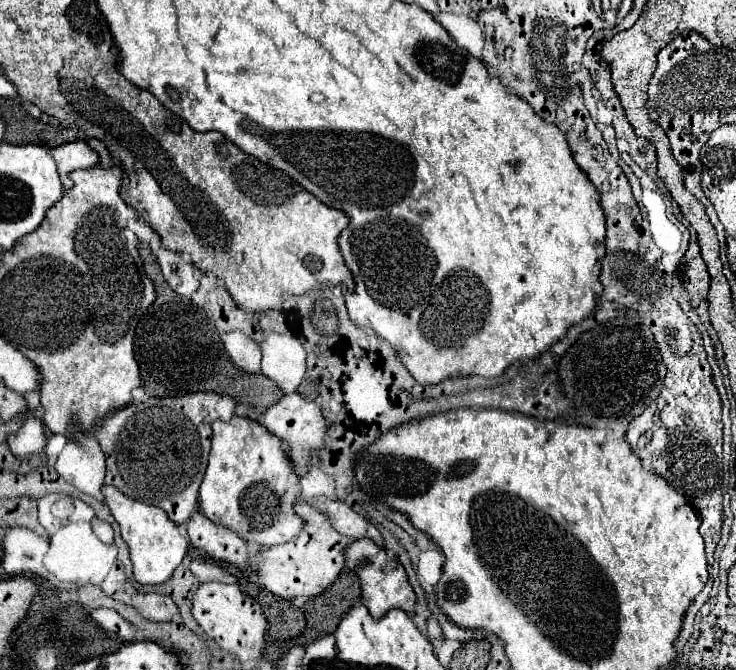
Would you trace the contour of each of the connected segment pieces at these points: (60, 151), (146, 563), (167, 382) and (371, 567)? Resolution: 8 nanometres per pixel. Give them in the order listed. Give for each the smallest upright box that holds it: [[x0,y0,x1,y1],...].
[[52,141,98,189],[102,485,188,585],[134,241,284,409],[344,539,416,619]]

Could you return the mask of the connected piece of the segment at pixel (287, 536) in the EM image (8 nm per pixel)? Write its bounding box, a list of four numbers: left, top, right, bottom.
[198,415,302,547]

